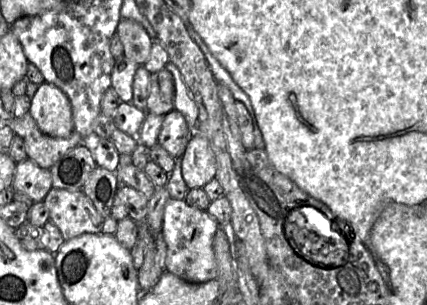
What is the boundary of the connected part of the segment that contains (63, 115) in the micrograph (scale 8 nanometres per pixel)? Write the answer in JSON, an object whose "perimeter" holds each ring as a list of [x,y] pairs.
{"perimeter":[[[41,83],[31,99],[30,114],[39,128],[53,137],[68,137],[74,131],[72,106],[56,85]]]}

